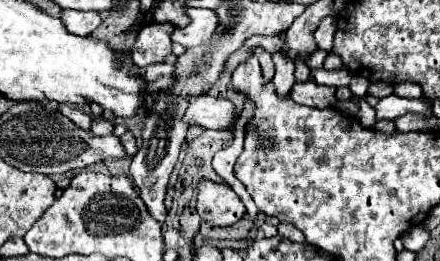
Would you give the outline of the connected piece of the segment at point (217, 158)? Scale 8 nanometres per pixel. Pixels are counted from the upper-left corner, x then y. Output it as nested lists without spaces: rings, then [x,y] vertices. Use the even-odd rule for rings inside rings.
[[[247,100],[244,104],[244,109],[236,122],[233,143],[229,148],[222,149],[217,152],[212,160],[212,167],[216,173],[231,186],[234,192],[240,196],[240,200],[244,202],[244,206],[246,206],[246,212],[248,212],[250,220],[256,220],[256,216],[258,216],[258,208],[256,208],[254,200],[250,198],[250,194],[248,194],[244,185],[237,180],[233,171],[236,160],[243,152],[245,127],[248,121],[254,116],[254,110],[255,106],[253,102]]]

